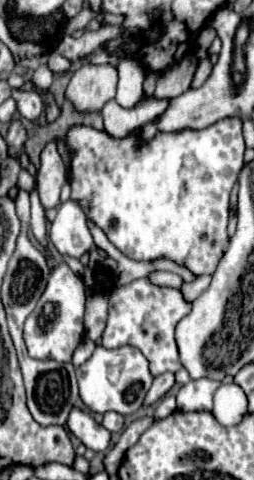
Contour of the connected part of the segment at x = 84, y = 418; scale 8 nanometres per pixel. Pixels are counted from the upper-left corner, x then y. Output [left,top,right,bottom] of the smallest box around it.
[67,407,111,451]

